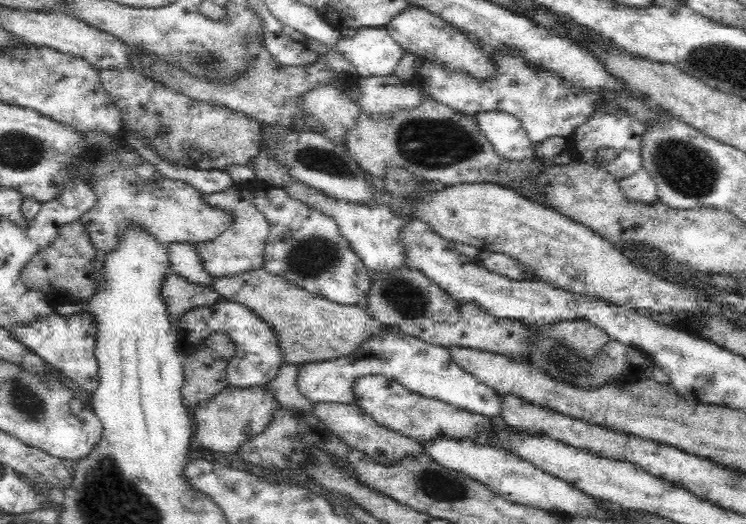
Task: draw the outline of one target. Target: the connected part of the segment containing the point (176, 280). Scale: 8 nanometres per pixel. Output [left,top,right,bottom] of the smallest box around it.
[161,273,223,325]

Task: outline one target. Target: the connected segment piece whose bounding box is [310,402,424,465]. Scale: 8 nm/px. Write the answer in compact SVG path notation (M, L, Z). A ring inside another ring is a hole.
M310 402L312 403L312 414L320 419L326 428L337 437L340 437L348 446L367 454L380 464L390 465L403 457L423 456L423 447L416 439L405 437L403 434L394 433L378 424L372 416L364 412L358 405L340 404L336 402Z

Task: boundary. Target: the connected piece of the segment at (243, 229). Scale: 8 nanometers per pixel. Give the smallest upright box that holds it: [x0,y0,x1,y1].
[192,182,269,278]

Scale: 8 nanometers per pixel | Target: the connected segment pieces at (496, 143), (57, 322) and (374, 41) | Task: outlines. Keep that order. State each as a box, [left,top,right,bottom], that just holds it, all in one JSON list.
[[472,111,533,161],[8,312,99,392],[336,26,408,76]]

